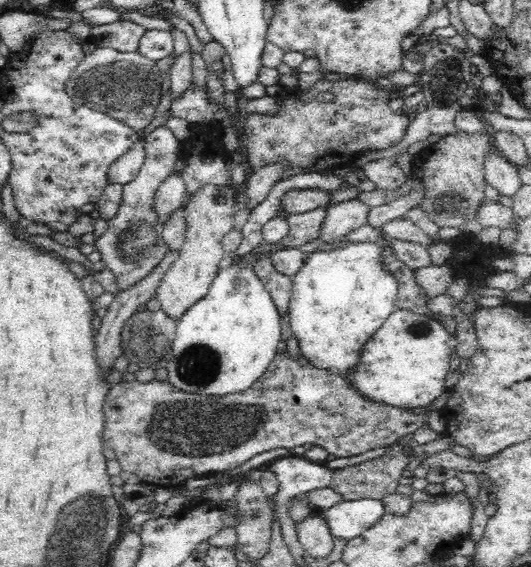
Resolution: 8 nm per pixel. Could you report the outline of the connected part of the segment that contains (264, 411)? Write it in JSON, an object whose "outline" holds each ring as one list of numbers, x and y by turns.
{"outline":[[287,352,277,353,275,359,271,361,271,365,267,367,267,371,249,387,243,391,237,391,237,393,229,393,227,395,201,395,197,393,188,393,187,391,176,389,168,381,149,381,149,383,139,383,135,381,129,381,127,383,119,383,111,387,108,395,106,396,104,403,104,429,103,429,103,443,104,447,113,449,116,453,116,459,120,463,123,472,129,472,137,475,143,482,149,484,155,484,159,487,179,487,191,478,203,478,211,475,219,475,221,472,227,471,227,469,233,469,239,467,243,463,247,463,251,457,259,455,259,453,265,453,265,451,271,451,271,449,277,449,277,447,286,447,290,451,293,450,297,445,305,445,305,443,312,443,313,446,321,446,326,449,331,455,335,457,353,457,353,455,361,455,361,453,367,453,371,449,379,449,379,447,385,447,395,443,397,439,407,435,408,433,414,433,419,428,429,425,429,418,427,413,412,413,411,410,404,408,393,408,389,405,379,404,377,402,371,402,365,400,365,397,360,397,359,394,355,393,355,389,352,389,351,385,348,384,347,379,341,377,339,374,329,371,327,369,318,369,310,363,306,357,302,354,301,357,293,357,288,355]]}

